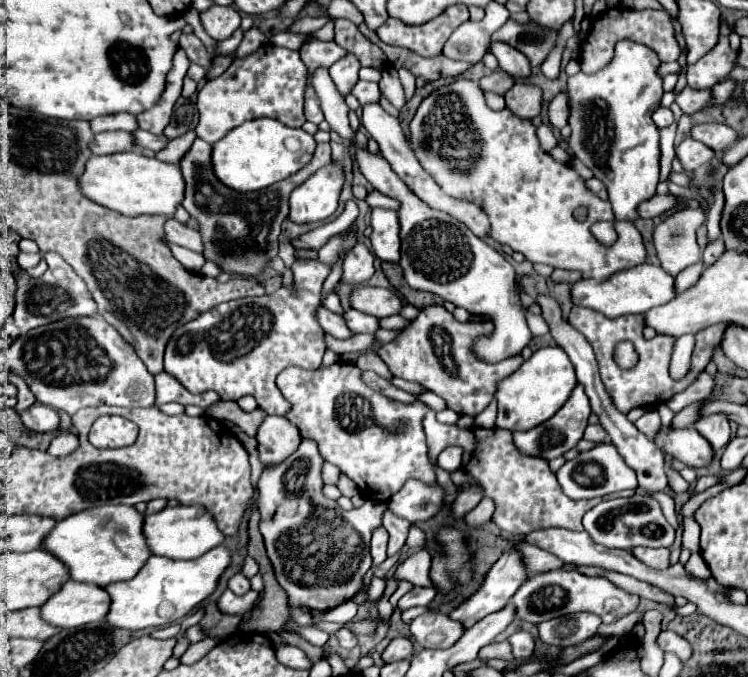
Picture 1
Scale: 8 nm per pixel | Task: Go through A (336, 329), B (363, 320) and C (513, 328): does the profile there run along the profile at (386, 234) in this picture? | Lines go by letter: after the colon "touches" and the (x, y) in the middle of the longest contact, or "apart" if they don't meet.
A: apart
B: apart
C: touches (399, 236)

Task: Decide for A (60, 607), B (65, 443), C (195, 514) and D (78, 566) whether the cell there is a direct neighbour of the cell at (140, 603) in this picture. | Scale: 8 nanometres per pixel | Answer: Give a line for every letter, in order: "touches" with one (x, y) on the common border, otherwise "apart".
A: touches (110, 602)
B: apart
C: touches (187, 559)
D: touches (134, 576)

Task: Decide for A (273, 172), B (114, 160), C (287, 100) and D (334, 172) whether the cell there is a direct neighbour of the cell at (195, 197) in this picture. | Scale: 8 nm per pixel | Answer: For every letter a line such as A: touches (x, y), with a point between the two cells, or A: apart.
A: touches (257, 189)
B: touches (184, 182)
C: touches (205, 140)
D: touches (302, 183)

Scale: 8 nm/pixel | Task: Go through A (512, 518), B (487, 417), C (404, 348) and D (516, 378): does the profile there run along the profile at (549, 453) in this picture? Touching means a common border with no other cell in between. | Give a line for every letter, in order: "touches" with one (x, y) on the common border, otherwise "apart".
A: touches (523, 453)
B: apart
C: apart
D: touches (551, 417)

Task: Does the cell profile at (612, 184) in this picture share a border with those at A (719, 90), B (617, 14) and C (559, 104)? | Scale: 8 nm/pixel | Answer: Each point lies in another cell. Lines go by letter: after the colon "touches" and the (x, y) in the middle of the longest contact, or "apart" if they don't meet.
A: apart
B: touches (614, 50)
C: touches (569, 106)

